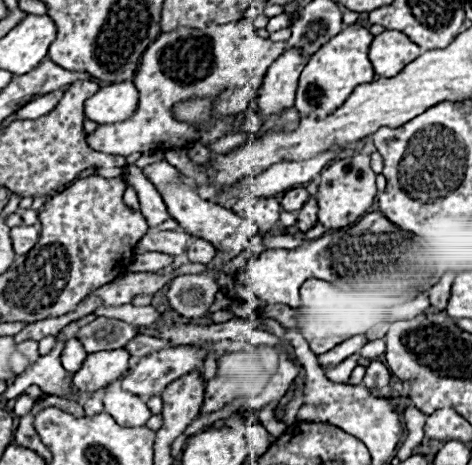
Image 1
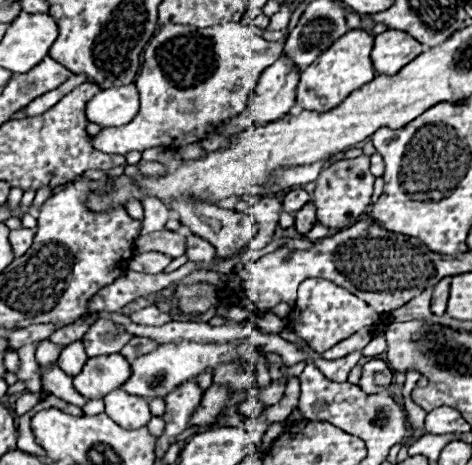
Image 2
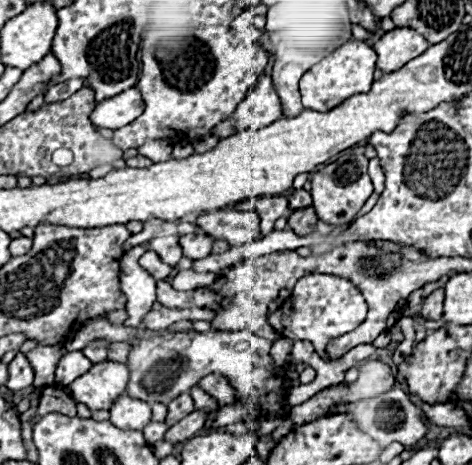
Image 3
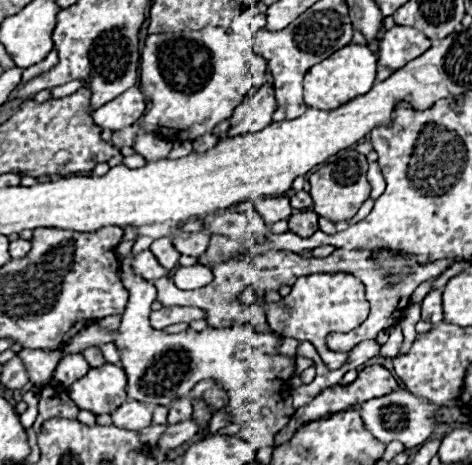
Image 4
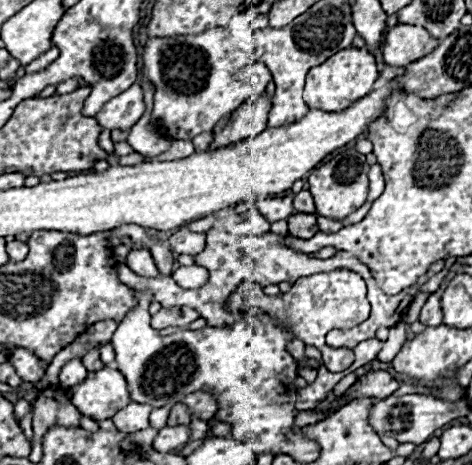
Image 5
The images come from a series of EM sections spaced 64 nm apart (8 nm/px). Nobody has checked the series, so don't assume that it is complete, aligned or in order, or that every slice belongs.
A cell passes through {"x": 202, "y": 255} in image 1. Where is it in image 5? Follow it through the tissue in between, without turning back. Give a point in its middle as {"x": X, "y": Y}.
{"x": 185, "y": 242}

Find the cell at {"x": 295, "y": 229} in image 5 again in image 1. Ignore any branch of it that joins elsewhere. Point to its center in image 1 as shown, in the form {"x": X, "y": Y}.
{"x": 308, "y": 217}

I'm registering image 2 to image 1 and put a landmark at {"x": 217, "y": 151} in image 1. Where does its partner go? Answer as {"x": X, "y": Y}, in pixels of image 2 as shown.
{"x": 217, "y": 151}

